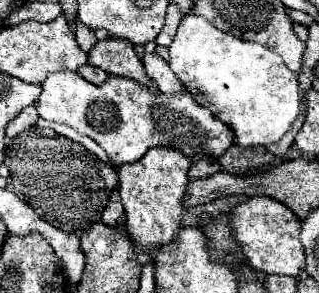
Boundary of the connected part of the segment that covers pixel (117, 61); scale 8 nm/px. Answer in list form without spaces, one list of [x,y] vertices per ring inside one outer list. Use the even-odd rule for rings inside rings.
[[[109,37],[105,41],[99,41],[89,51],[89,65],[95,65],[95,67],[99,67],[99,69],[103,69],[103,71],[107,71],[111,75],[129,77],[129,79],[153,89],[153,93],[161,93],[157,83],[149,79],[137,51],[125,39]]]

